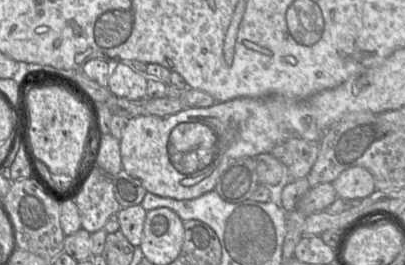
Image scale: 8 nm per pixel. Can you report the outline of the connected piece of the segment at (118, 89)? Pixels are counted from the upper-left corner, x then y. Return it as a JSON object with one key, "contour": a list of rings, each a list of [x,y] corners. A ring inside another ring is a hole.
{"contour":[[[111,63],[108,89],[113,95],[128,100],[147,98],[148,76],[122,63]]]}

